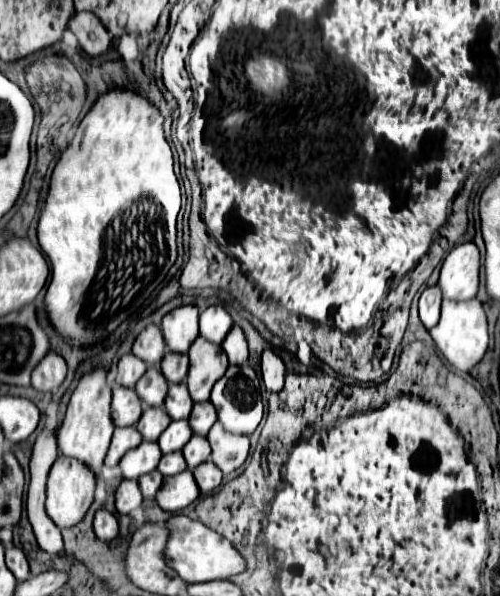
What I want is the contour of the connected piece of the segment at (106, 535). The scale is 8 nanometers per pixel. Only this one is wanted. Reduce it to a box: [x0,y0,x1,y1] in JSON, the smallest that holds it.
[94,509,118,541]

